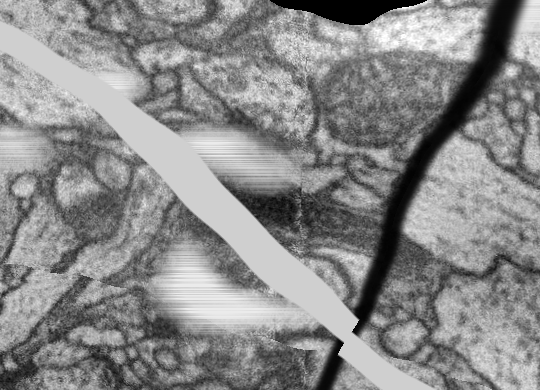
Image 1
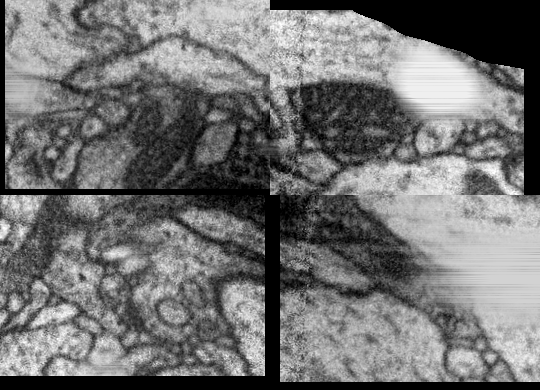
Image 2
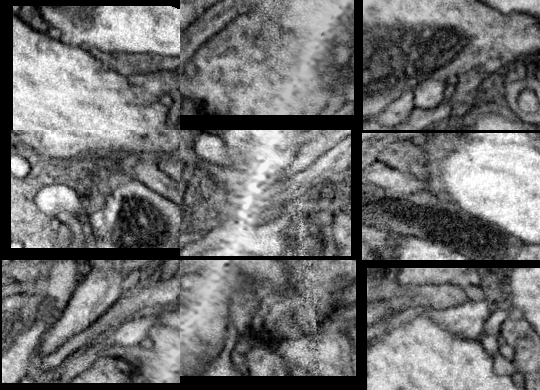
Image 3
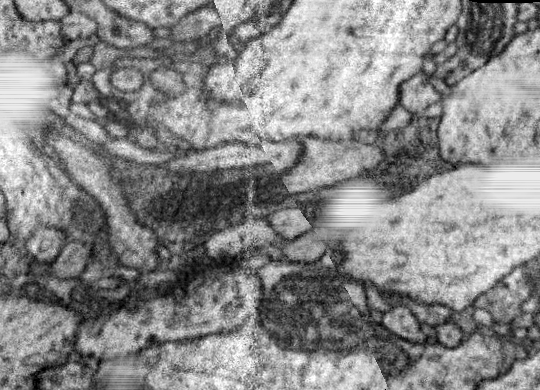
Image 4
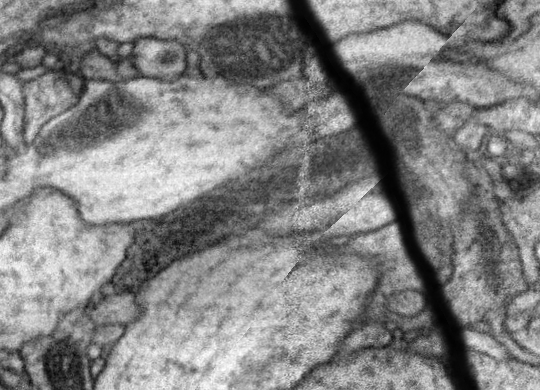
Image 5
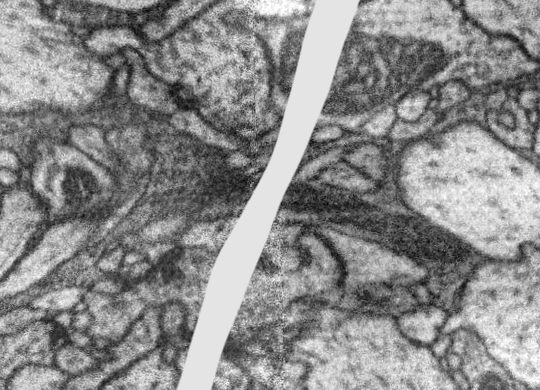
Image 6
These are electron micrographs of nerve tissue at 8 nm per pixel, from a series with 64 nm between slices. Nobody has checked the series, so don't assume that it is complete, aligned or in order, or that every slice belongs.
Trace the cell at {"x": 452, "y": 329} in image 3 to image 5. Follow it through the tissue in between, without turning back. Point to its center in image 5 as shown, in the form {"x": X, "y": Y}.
{"x": 118, "y": 309}

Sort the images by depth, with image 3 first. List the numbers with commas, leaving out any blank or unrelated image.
3, 6, 1, 4, 2, 5

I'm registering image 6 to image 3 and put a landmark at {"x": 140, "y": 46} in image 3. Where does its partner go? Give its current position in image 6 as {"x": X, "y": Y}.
{"x": 95, "y": 0}

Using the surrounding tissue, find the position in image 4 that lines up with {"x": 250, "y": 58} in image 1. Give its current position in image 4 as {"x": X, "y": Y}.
{"x": 196, "y": 343}

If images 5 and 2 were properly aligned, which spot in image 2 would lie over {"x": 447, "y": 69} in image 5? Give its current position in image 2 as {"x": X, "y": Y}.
{"x": 122, "y": 59}

